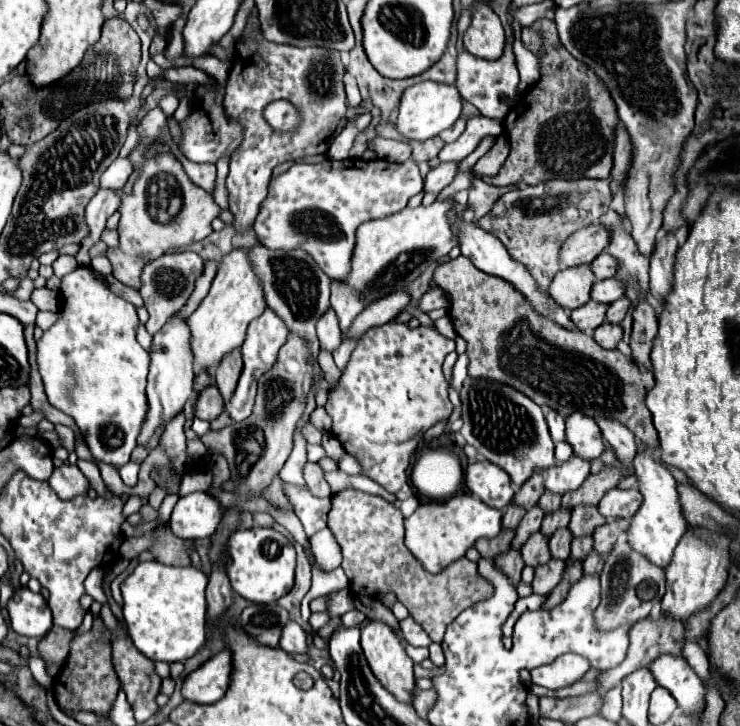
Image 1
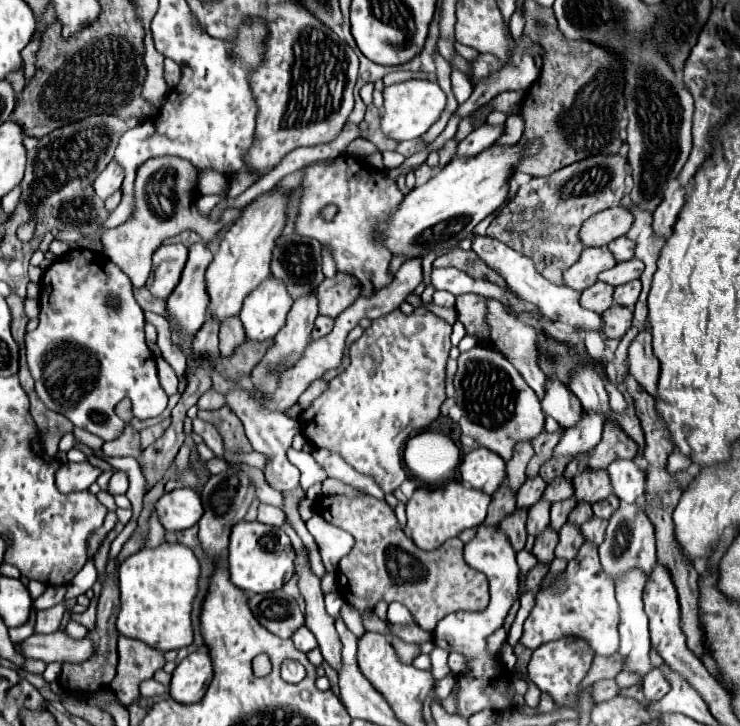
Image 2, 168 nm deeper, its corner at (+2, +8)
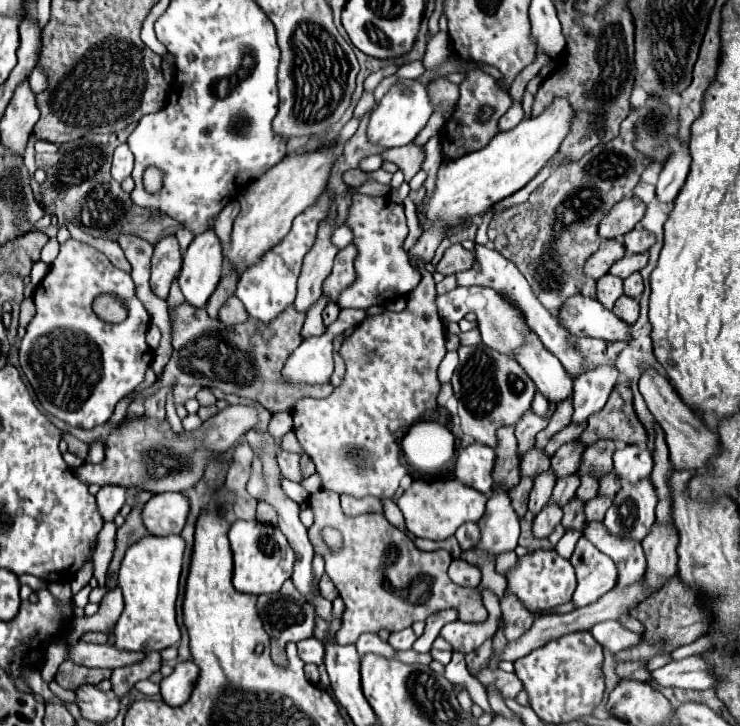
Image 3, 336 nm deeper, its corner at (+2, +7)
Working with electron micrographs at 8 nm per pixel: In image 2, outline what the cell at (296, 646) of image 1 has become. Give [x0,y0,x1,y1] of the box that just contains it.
[292,626,318,654]

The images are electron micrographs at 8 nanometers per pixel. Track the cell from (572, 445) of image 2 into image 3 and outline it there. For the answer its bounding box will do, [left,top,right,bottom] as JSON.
[572,365,618,427]

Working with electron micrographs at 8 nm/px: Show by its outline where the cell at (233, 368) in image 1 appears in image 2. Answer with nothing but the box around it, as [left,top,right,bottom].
[220,316,246,356]

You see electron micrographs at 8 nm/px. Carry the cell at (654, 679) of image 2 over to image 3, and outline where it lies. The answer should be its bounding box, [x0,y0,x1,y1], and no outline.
[652,655,710,689]

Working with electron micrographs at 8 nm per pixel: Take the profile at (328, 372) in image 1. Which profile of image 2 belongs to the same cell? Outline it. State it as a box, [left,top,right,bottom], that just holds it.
[312,316,334,338]

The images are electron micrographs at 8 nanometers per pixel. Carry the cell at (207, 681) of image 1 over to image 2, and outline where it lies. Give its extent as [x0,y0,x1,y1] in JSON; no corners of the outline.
[170,650,212,704]

